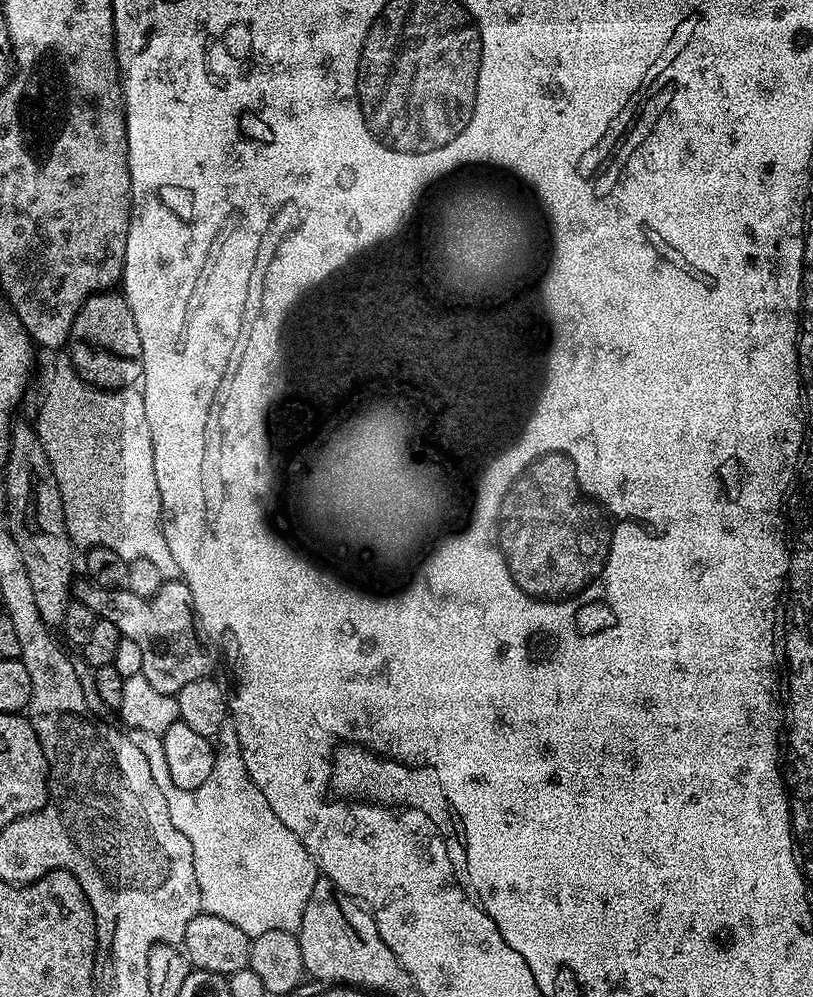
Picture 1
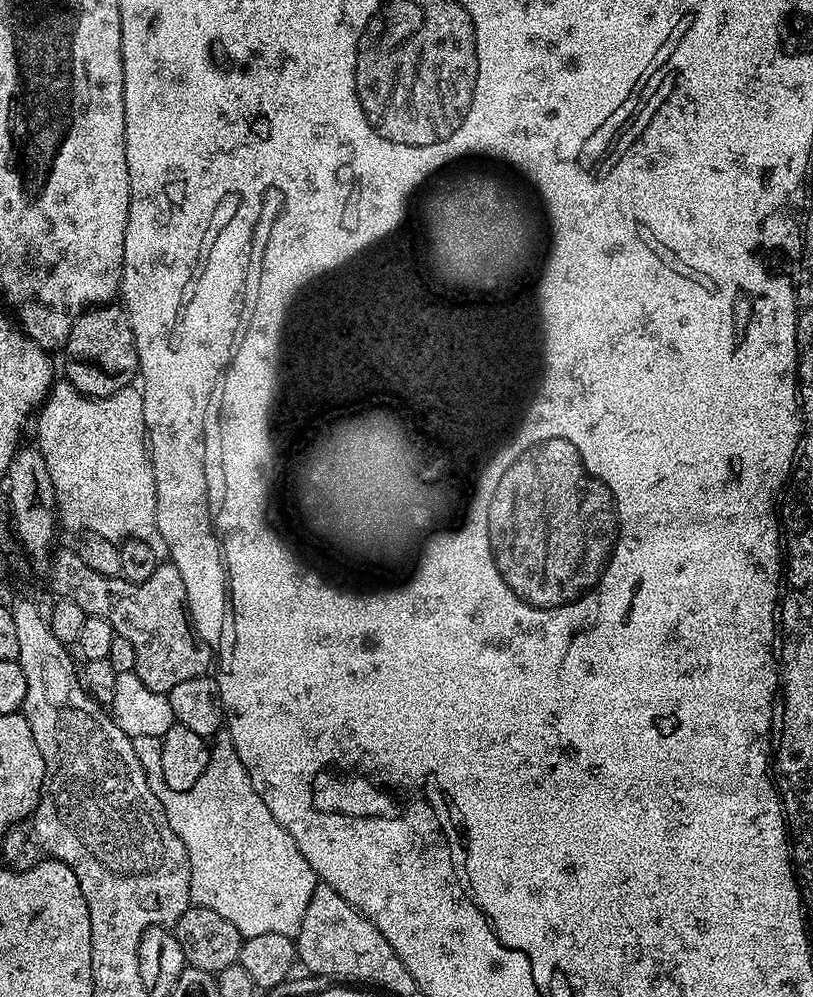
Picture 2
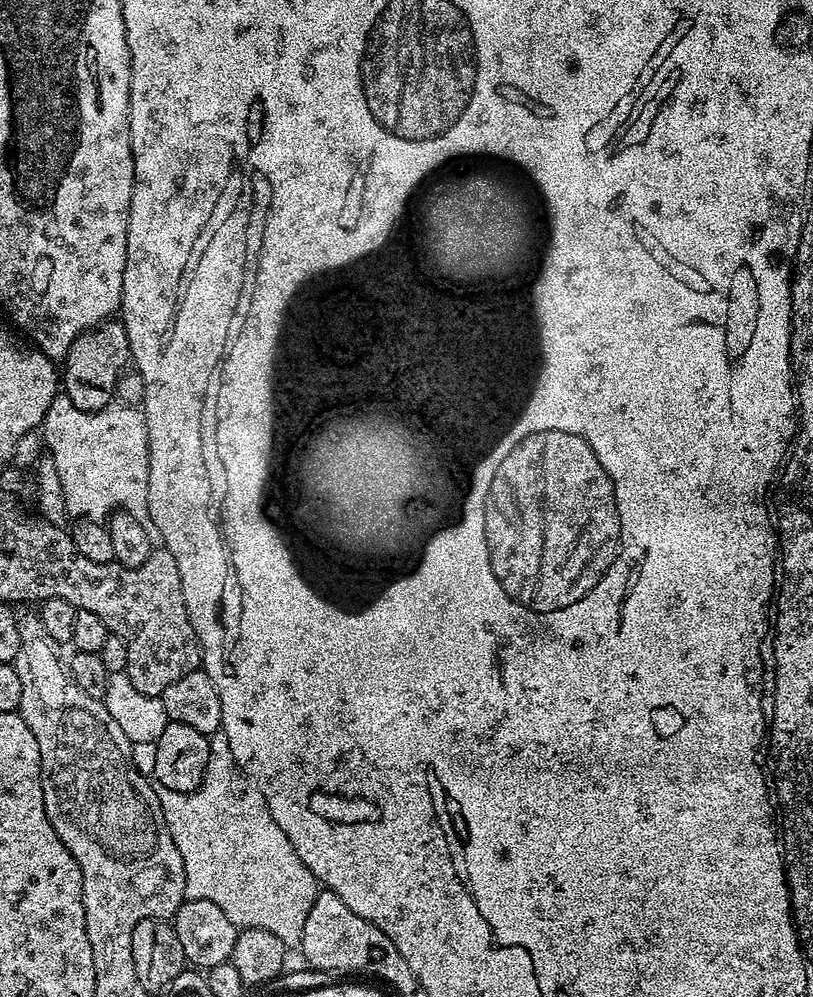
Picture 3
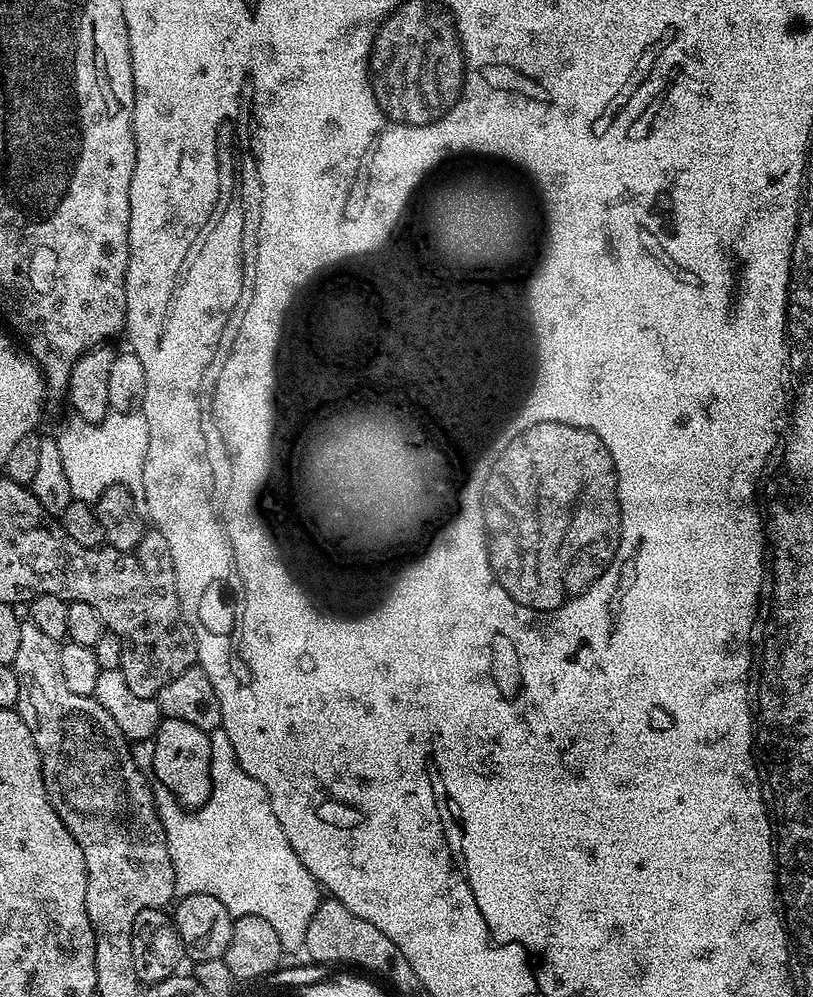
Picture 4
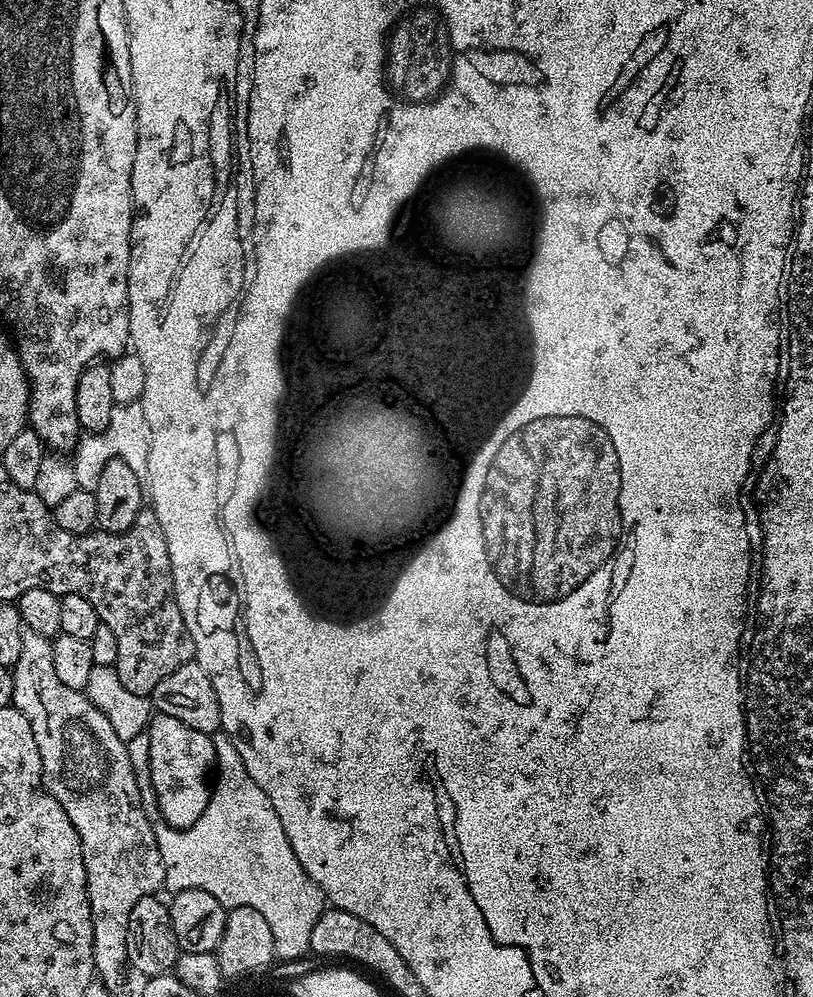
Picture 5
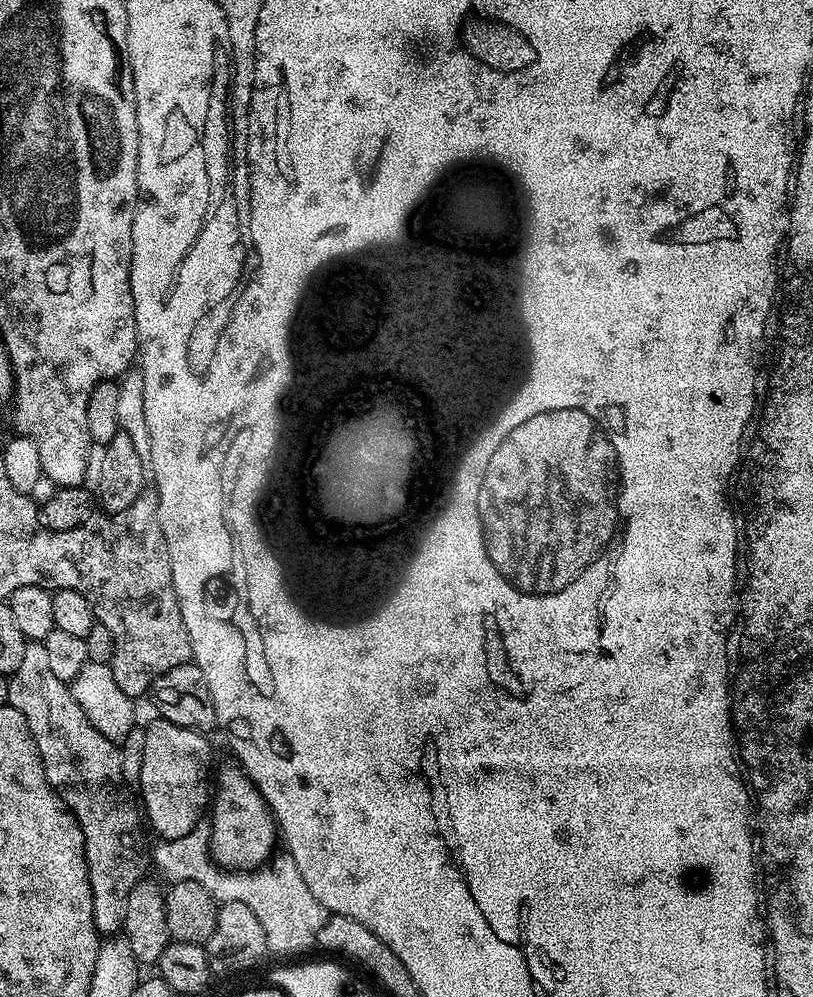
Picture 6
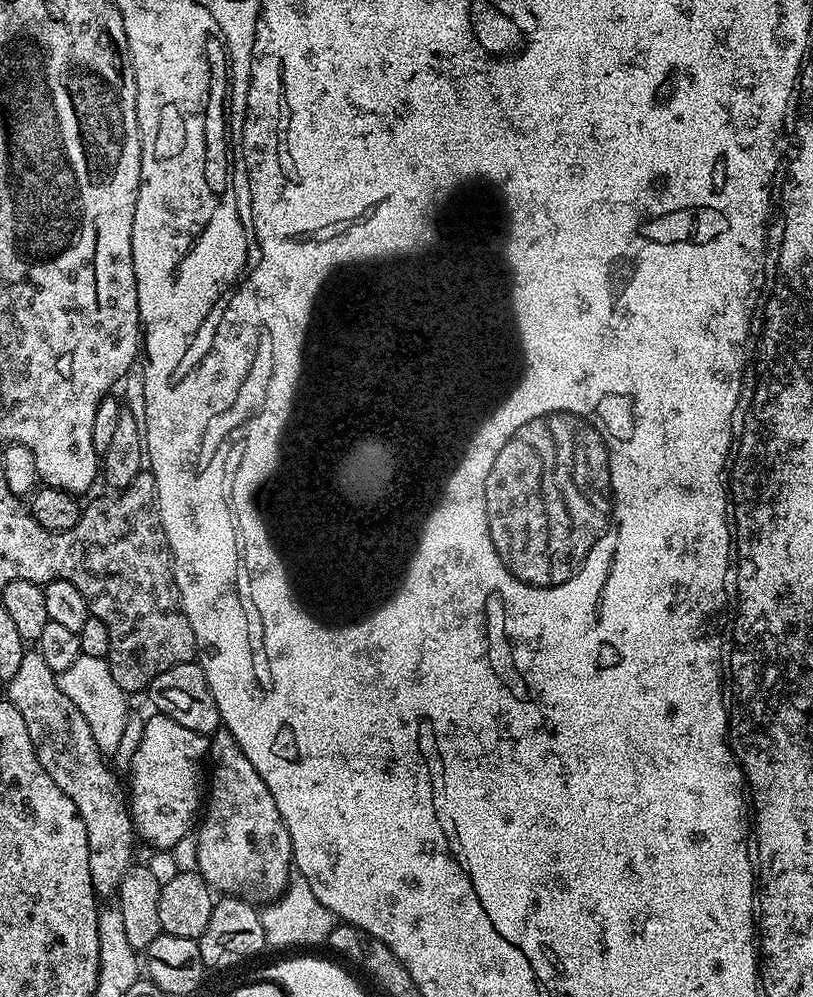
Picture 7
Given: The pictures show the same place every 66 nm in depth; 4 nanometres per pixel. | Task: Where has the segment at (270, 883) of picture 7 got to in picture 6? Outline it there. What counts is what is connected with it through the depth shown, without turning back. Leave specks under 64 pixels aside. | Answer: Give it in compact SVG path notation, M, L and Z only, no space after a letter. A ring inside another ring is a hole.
M233 766L229 772L224 772L220 776L220 781L214 784L214 801L210 806L210 827L212 837L208 849L212 851L212 860L225 870L251 870L263 868L271 861L278 848L278 829L276 827L276 817L273 816L268 804L262 798L262 794L257 790L256 783L245 774L244 769Z

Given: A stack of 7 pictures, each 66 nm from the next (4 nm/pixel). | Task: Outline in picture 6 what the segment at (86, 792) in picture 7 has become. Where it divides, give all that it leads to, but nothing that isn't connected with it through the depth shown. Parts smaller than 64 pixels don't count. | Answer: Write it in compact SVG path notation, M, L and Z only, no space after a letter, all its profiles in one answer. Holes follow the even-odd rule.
M29 642L26 651L22 653L22 662L18 670L12 672L8 682L8 704L22 714L50 786L60 795L64 805L75 814L84 835L84 857L94 902L96 931L101 934L119 933L124 927L126 898L130 898L130 890L134 890L138 881L145 879L147 872L144 871L150 868L150 852L147 847L144 849L145 825L142 823L142 812L134 796L132 801L132 796L128 793L129 785L123 778L117 741L106 739L90 722L82 706L78 706L78 702L72 697L71 687L65 681L54 678L43 642Z

